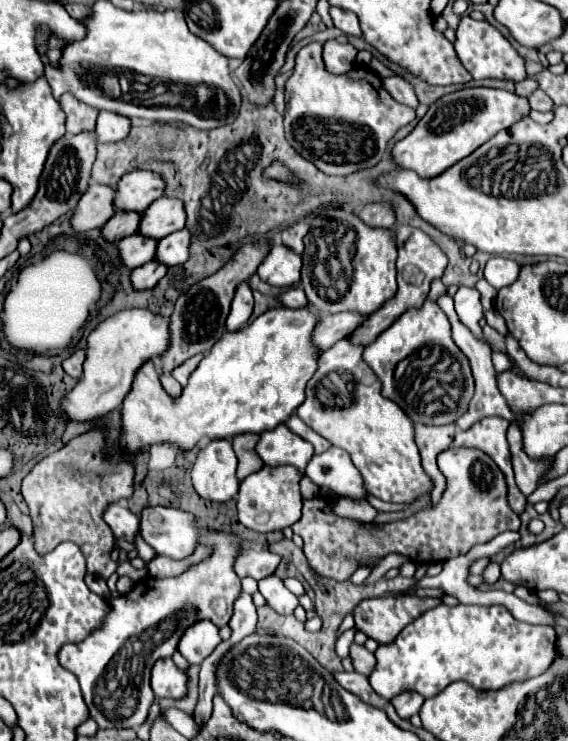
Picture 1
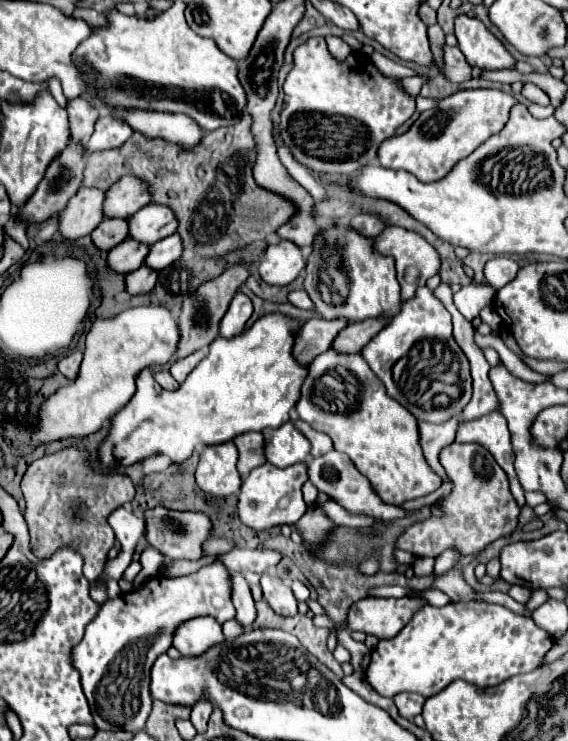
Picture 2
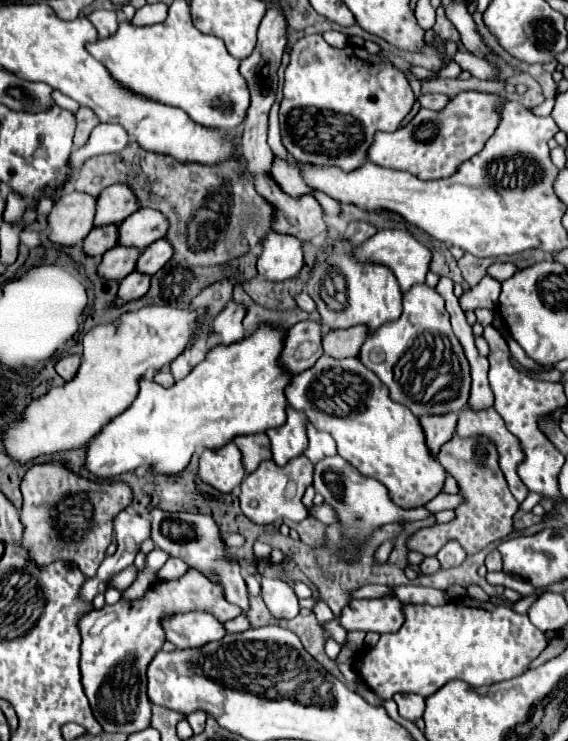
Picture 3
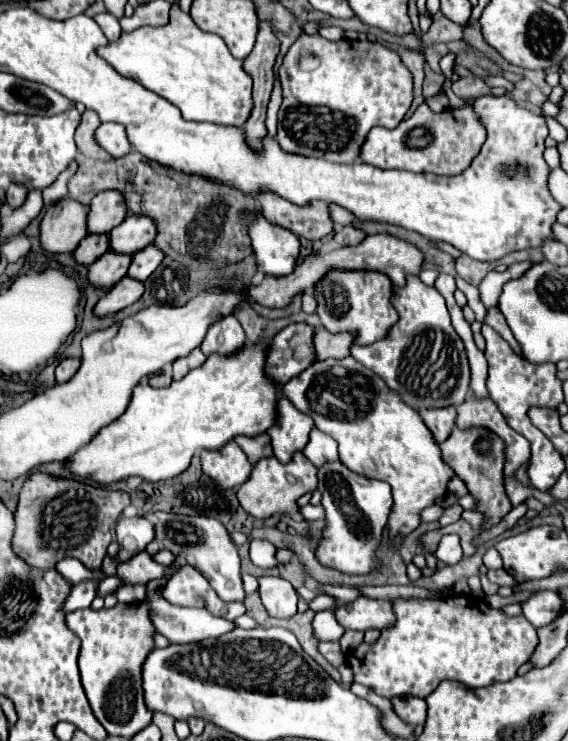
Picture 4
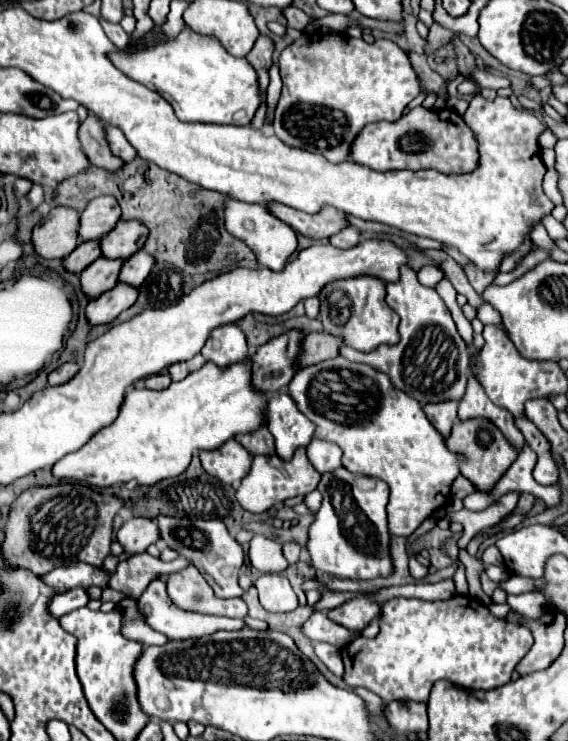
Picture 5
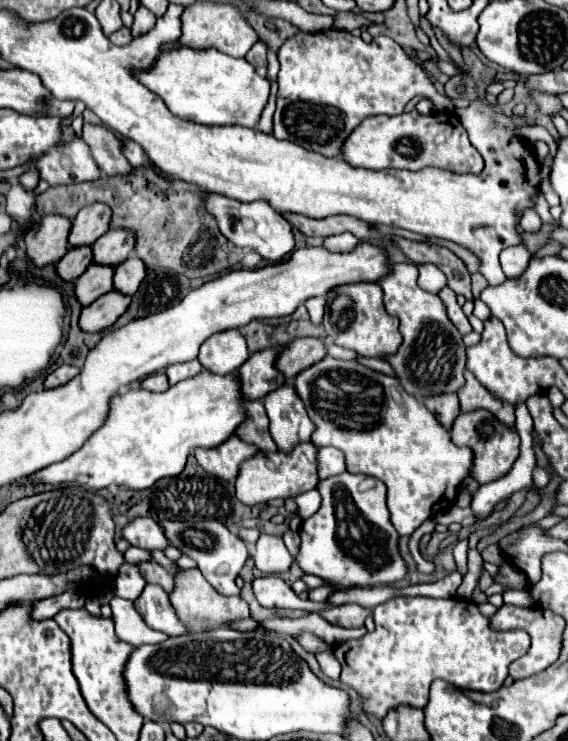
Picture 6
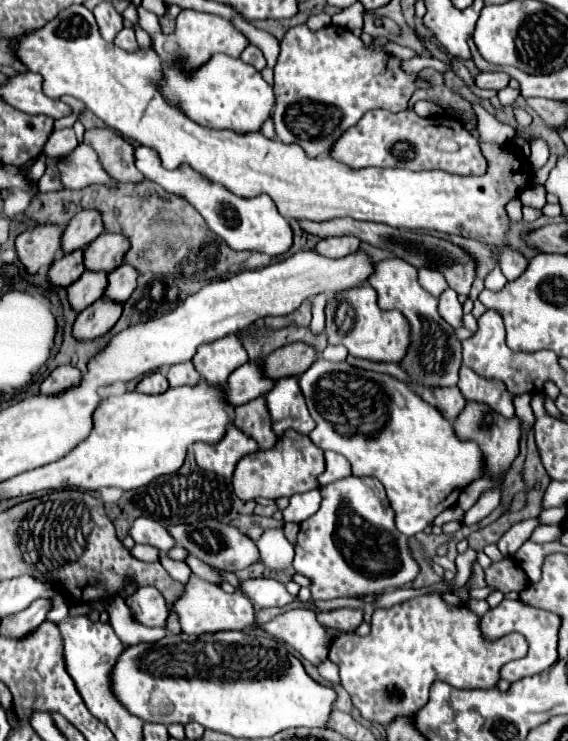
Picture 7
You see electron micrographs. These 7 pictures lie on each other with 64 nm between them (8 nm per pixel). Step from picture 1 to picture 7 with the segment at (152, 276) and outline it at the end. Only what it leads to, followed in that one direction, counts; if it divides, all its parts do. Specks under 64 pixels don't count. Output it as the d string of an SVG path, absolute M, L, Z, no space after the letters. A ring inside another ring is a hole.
M100 298L92 306L88 306L84 312L78 314L72 326L72 336L76 340L102 338L116 324L116 320L120 318L120 312L122 312L122 304Z

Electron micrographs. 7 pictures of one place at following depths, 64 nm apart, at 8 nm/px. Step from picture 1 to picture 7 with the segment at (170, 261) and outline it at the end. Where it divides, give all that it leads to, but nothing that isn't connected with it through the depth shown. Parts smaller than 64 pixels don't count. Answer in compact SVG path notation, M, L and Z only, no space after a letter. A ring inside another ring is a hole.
M122 264L120 268L116 268L108 274L108 286L104 290L104 298L118 302L118 304L126 302L136 288L136 280L138 280L138 272L134 268L128 268L126 264Z

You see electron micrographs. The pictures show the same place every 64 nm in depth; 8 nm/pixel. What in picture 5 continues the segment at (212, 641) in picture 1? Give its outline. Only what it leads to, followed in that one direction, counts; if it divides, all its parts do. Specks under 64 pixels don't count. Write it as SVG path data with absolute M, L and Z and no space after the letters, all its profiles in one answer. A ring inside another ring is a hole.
M152 580L144 594L138 598L138 610L144 614L146 624L152 626L154 630L162 632L168 636L168 640L184 640L184 638L200 638L206 634L212 634L216 630L242 630L246 626L244 620L238 618L216 618L216 616L204 616L204 614L194 614L194 612L184 612L176 608L166 592L166 582L164 580Z

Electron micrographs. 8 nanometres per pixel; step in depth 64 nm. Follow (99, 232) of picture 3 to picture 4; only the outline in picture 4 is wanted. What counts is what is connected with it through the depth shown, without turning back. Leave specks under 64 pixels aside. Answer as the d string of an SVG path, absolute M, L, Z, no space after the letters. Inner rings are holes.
M96 234L96 236L86 236L72 254L74 254L76 264L90 266L104 252L108 252L108 234Z

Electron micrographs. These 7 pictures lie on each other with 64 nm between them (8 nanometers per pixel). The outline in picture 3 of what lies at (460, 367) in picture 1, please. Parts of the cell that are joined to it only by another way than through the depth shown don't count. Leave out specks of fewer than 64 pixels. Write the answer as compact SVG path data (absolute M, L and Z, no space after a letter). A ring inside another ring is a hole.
M414 284L408 292L404 292L402 316L392 324L384 324L384 328L380 328L380 332L376 332L376 340L366 340L358 352L358 358L366 368L376 372L378 378L388 386L392 400L408 406L416 416L440 414L440 412L456 412L458 414L468 404L468 396L470 396L468 360L464 356L462 344L458 342L456 334L450 328L450 316L444 308L444 298L434 288L430 288L426 284ZM414 342L416 342L416 354L424 354L424 364L422 364L422 368L416 368L414 374L410 372L410 380L404 380L404 384L400 384L394 376L394 368L400 362L400 358L414 346Z

